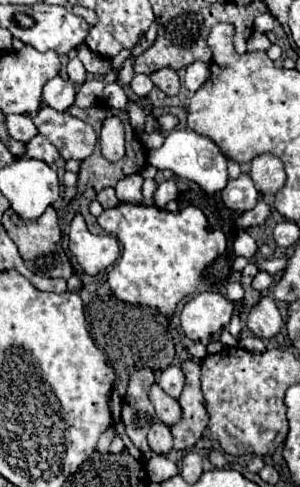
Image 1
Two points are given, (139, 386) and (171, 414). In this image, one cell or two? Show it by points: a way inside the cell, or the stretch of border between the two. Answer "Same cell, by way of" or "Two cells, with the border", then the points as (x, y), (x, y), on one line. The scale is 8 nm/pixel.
Two cells, with the border (156, 384), (154, 384), (151, 387), (148, 396), (151, 400), (151, 403), (153, 404), (157, 421)

